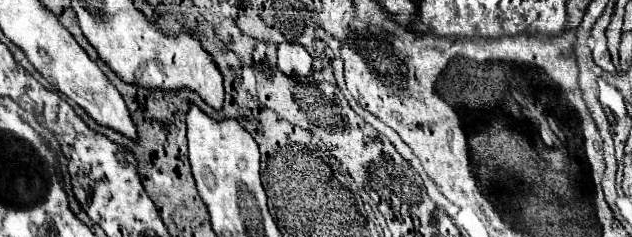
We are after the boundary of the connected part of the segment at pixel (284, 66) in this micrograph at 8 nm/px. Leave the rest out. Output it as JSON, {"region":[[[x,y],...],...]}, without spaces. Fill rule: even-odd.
{"region":[[[283,44],[277,46],[279,60],[277,68],[289,78],[301,78],[311,74],[311,56],[301,44]]]}

